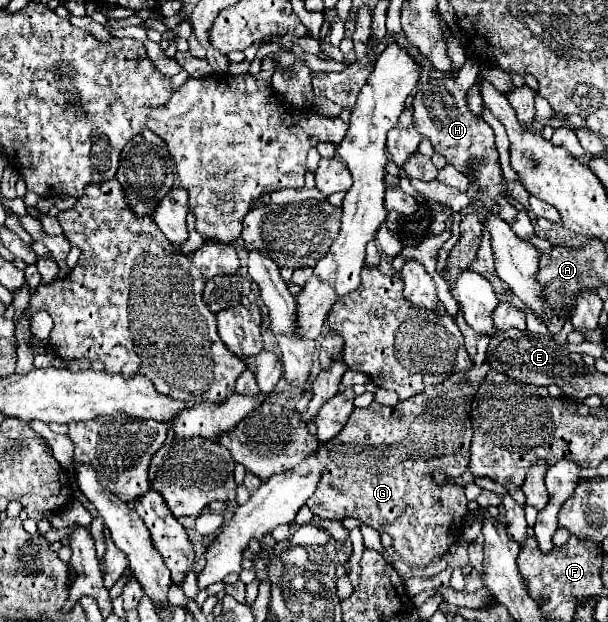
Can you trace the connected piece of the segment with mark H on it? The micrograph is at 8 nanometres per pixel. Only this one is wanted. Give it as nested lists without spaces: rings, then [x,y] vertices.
[[[466,62],[462,70],[458,70],[458,78],[430,78],[428,82],[418,86],[414,96],[414,128],[432,142],[434,152],[442,154],[448,164],[452,164],[462,174],[468,172],[468,162],[474,160],[474,172],[480,180],[480,186],[486,188],[490,184],[498,184],[502,180],[502,170],[498,162],[498,150],[494,144],[494,130],[484,122],[482,116],[470,112],[466,104],[466,92],[474,86],[478,78],[480,66],[476,62]]]

